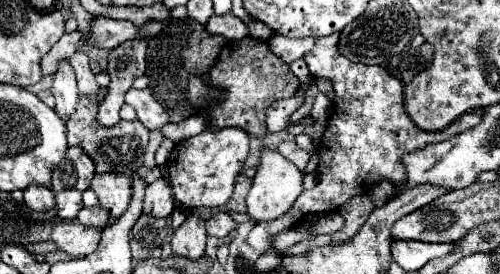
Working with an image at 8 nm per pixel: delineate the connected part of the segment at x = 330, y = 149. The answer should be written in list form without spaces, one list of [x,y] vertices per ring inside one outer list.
[[[339,32],[325,38],[317,38],[315,48],[307,52],[307,58],[303,56],[313,77],[329,79],[335,93],[335,108],[319,146],[317,186],[313,190],[305,190],[285,216],[255,224],[255,228],[249,232],[249,244],[259,252],[269,252],[273,248],[271,238],[283,230],[289,230],[291,226],[297,226],[303,216],[313,212],[337,210],[347,198],[367,192],[367,188],[379,182],[381,178],[389,178],[395,186],[399,186],[405,180],[401,154],[411,152],[415,148],[423,148],[431,142],[443,142],[481,122],[479,112],[465,112],[461,118],[457,118],[453,124],[439,132],[419,130],[405,112],[401,80],[391,76],[381,66],[365,66],[347,60],[339,52],[337,44]]]

